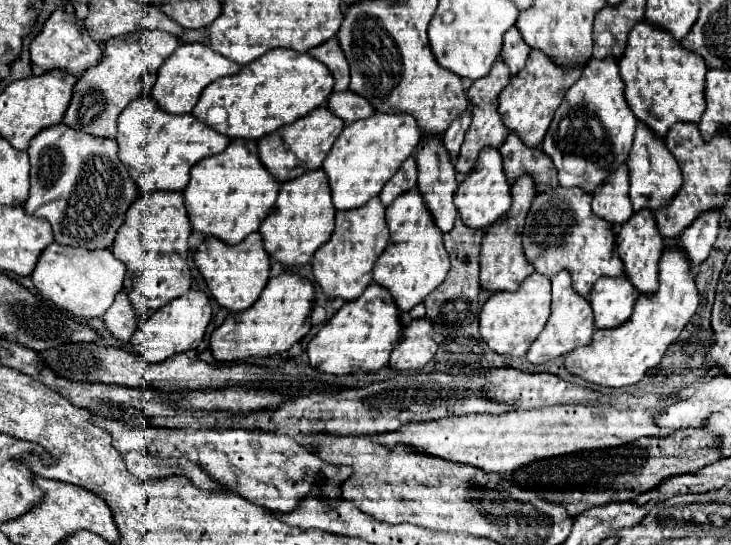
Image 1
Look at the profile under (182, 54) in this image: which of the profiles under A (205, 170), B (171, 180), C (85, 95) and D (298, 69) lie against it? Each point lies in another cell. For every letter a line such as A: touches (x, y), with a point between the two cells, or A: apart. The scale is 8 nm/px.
A: apart
B: touches (167, 111)
C: touches (169, 56)
D: touches (210, 83)

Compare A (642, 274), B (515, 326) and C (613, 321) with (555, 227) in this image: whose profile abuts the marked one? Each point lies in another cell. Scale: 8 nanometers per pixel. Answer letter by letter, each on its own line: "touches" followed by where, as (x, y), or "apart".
A: touches (617, 253)
B: touches (542, 275)
C: touches (602, 277)

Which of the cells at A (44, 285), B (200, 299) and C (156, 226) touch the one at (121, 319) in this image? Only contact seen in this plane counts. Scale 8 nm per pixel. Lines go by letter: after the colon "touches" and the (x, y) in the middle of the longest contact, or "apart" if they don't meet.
A: touches (111, 304)
B: touches (133, 334)
C: touches (133, 308)

